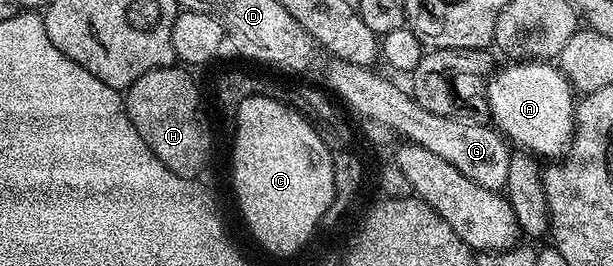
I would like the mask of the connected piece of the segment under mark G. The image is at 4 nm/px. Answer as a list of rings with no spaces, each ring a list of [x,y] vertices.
[[[329,56],[327,60],[324,65],[325,83],[357,113],[357,118],[370,116],[386,121],[405,142],[434,151],[434,155],[446,159],[450,167],[458,167],[462,175],[479,186],[496,192],[507,186],[511,152],[505,138],[495,128],[479,121],[434,115],[434,111],[426,111],[426,107],[419,105],[405,90],[403,93],[394,82],[379,77],[375,68],[355,65],[341,57]]]

